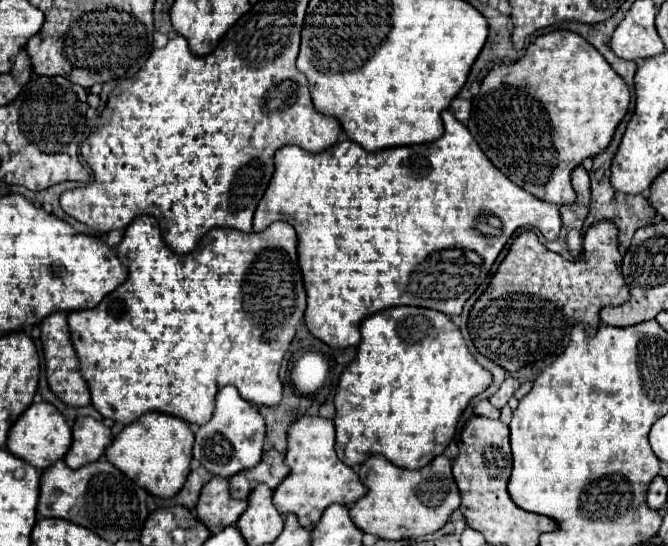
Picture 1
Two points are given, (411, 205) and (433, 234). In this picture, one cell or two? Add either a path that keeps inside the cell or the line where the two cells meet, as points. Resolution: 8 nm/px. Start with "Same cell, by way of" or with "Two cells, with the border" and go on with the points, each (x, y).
Same cell, by way of (422, 220)

